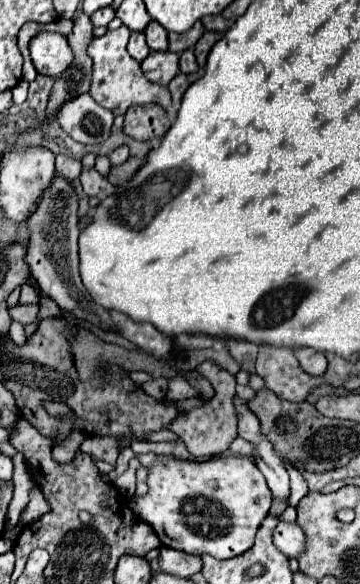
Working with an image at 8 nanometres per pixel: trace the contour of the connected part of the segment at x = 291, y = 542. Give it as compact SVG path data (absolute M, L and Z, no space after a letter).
M279 521L273 533L273 541L277 547L281 547L281 551L287 557L297 559L297 555L301 553L301 547L305 547L305 533L301 531L301 527L297 527L297 523Z

